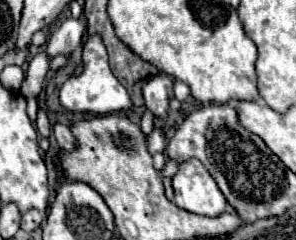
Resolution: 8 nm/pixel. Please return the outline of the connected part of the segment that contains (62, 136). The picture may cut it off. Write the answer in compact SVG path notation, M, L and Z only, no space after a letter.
M56 123L56 125L52 127L52 131L54 131L54 137L56 137L58 147L60 147L62 151L76 151L76 149L78 149L78 141L74 139L72 131L70 131L66 125Z

